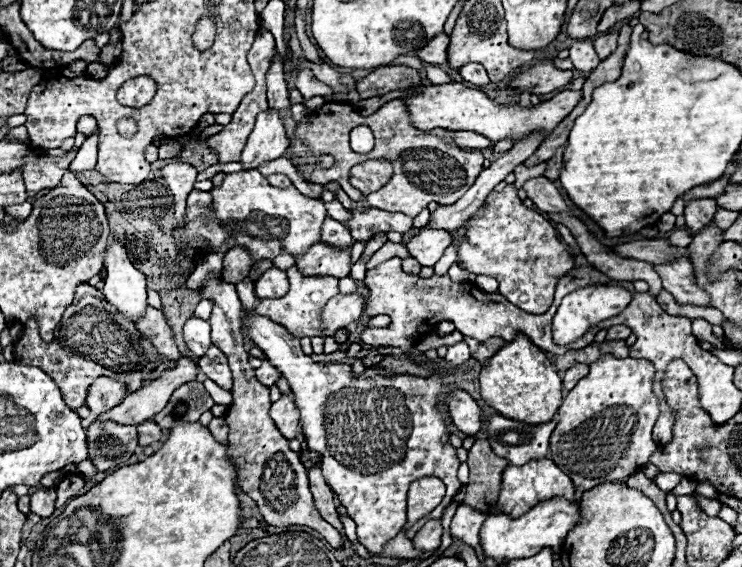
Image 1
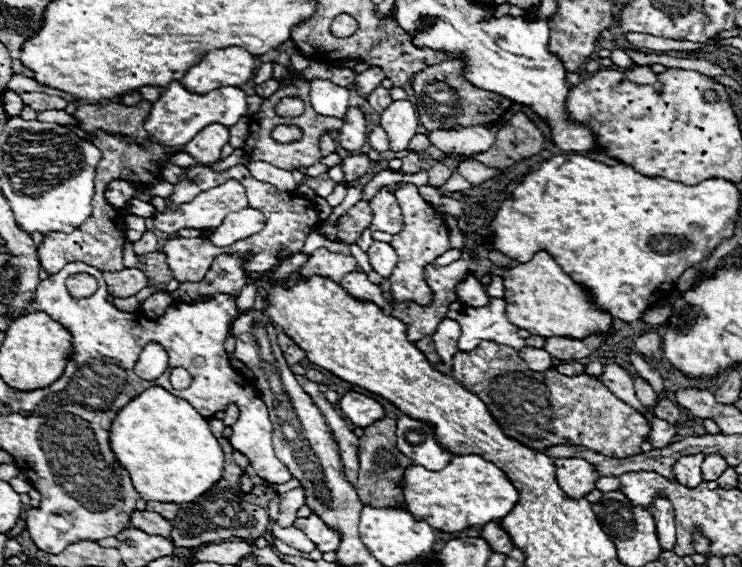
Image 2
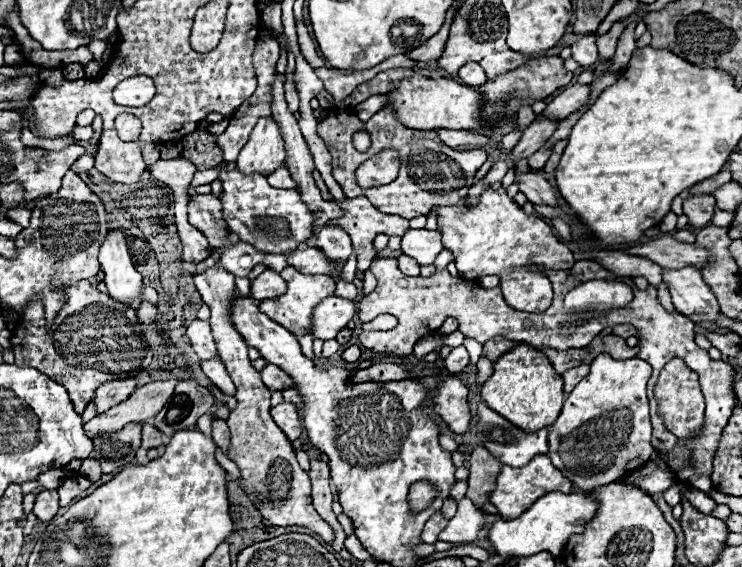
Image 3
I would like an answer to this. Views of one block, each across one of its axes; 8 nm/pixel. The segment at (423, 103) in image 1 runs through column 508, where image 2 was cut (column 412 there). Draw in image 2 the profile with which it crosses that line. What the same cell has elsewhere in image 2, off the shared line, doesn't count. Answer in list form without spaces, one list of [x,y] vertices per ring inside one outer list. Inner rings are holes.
[[[408,100],[392,102],[380,116],[380,126],[388,134],[392,152],[402,152],[408,148],[410,140],[418,132],[418,124],[420,120],[416,106]]]

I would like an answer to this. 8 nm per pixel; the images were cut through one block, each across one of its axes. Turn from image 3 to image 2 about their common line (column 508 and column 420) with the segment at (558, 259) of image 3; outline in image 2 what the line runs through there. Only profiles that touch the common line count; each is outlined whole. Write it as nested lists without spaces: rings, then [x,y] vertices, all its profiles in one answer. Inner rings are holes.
[[[402,184],[400,188],[394,190],[396,202],[402,208],[402,216],[404,216],[404,228],[400,234],[394,234],[390,246],[396,250],[398,254],[398,266],[396,270],[390,274],[390,290],[388,290],[388,298],[392,298],[394,304],[400,302],[416,302],[420,306],[428,306],[432,302],[432,290],[428,286],[428,282],[424,280],[424,266],[434,262],[438,256],[442,256],[444,252],[452,250],[450,246],[450,238],[448,238],[448,226],[442,218],[440,212],[436,212],[420,194],[418,188],[414,184]]]

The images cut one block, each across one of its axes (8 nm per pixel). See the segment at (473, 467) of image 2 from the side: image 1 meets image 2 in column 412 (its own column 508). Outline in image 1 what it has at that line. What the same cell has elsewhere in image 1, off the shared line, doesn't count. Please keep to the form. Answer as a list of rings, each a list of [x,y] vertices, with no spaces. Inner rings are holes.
[[[550,458],[530,460],[524,466],[506,466],[506,470],[502,472],[498,506],[504,514],[510,514],[510,518],[526,514],[530,508],[536,506],[536,502],[542,502],[542,498],[556,498],[556,496],[574,498],[574,484]]]

